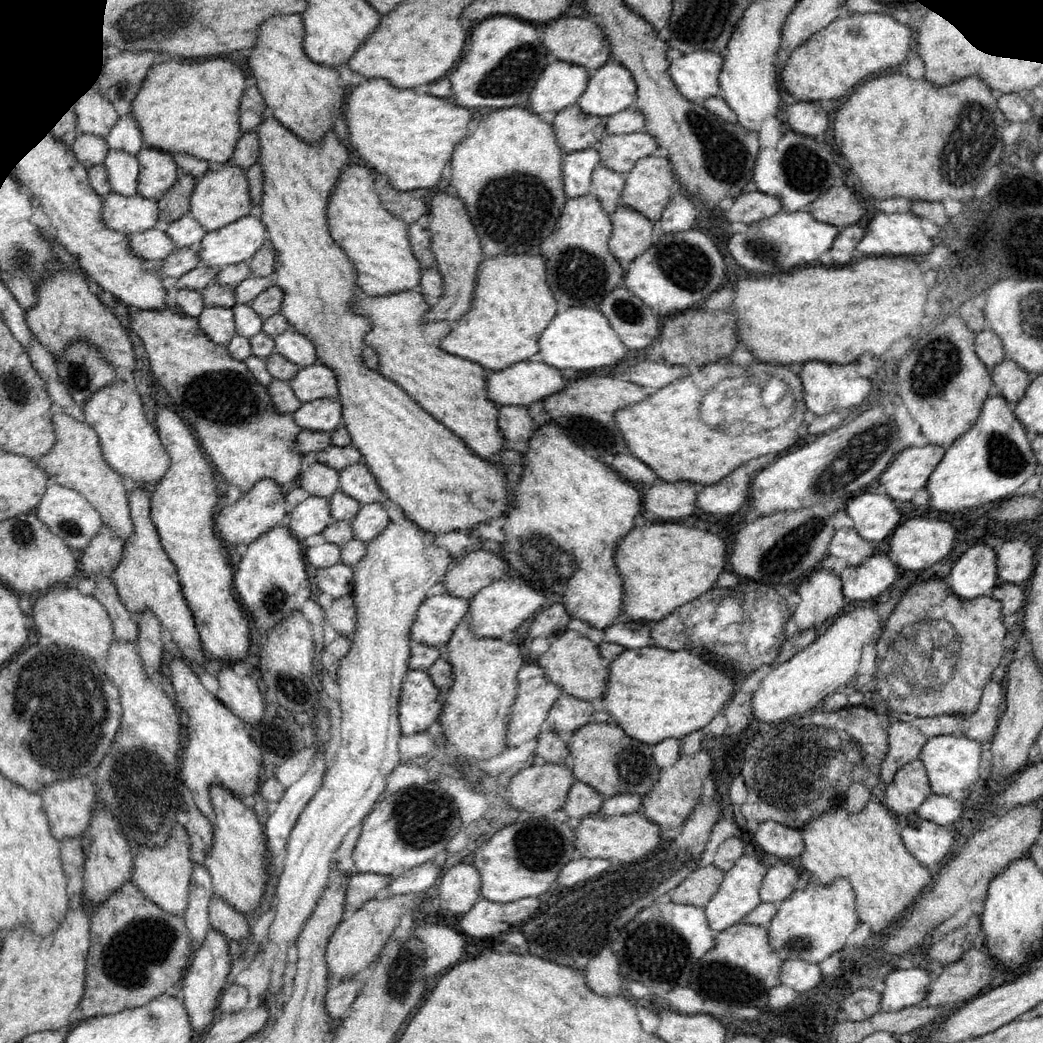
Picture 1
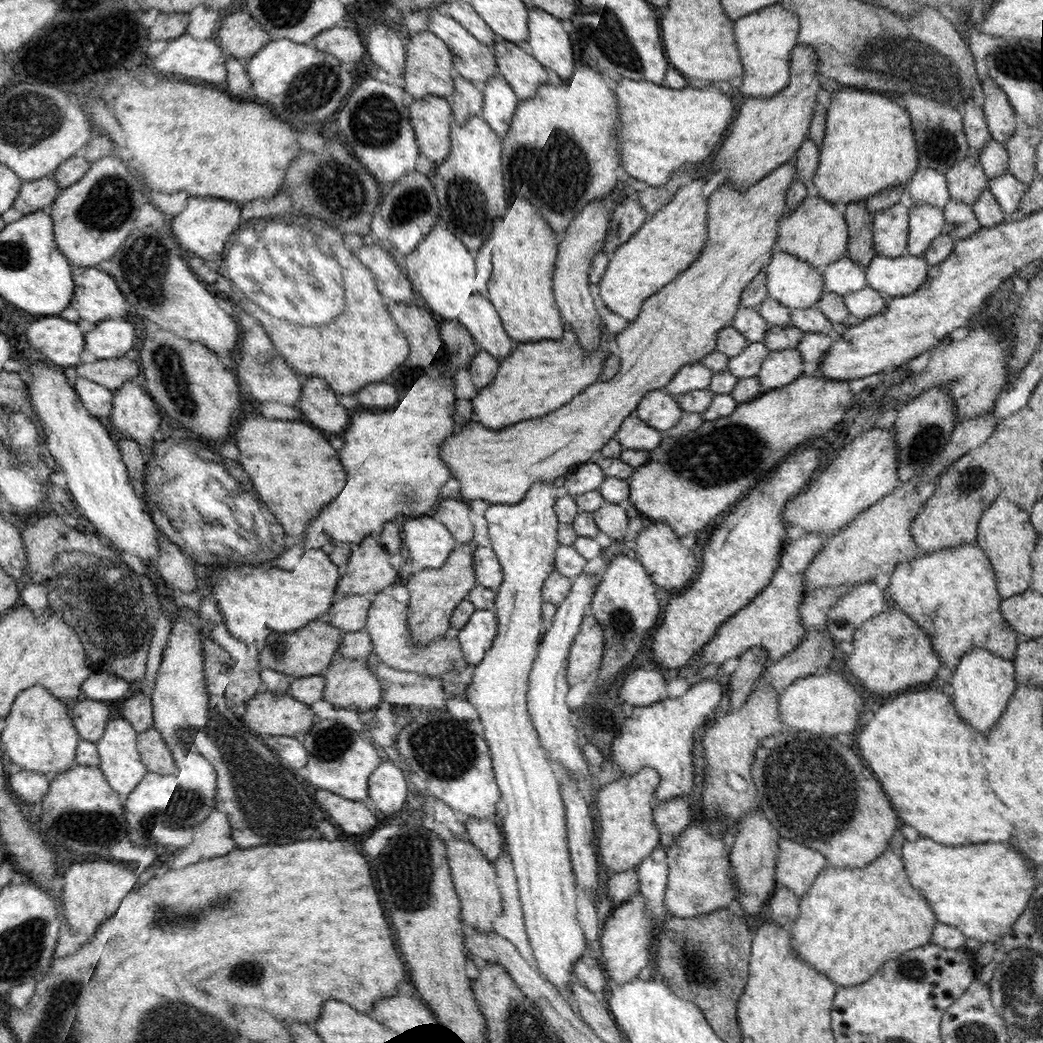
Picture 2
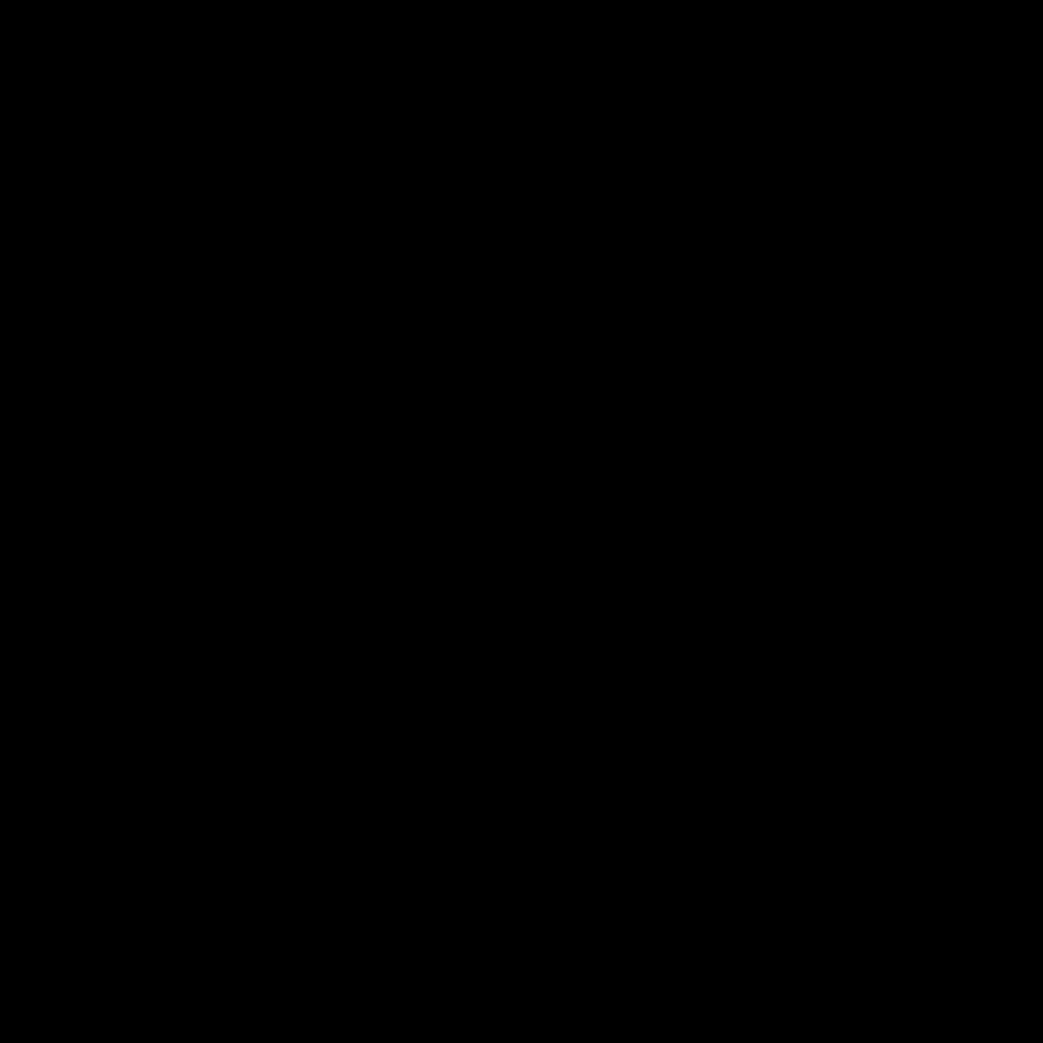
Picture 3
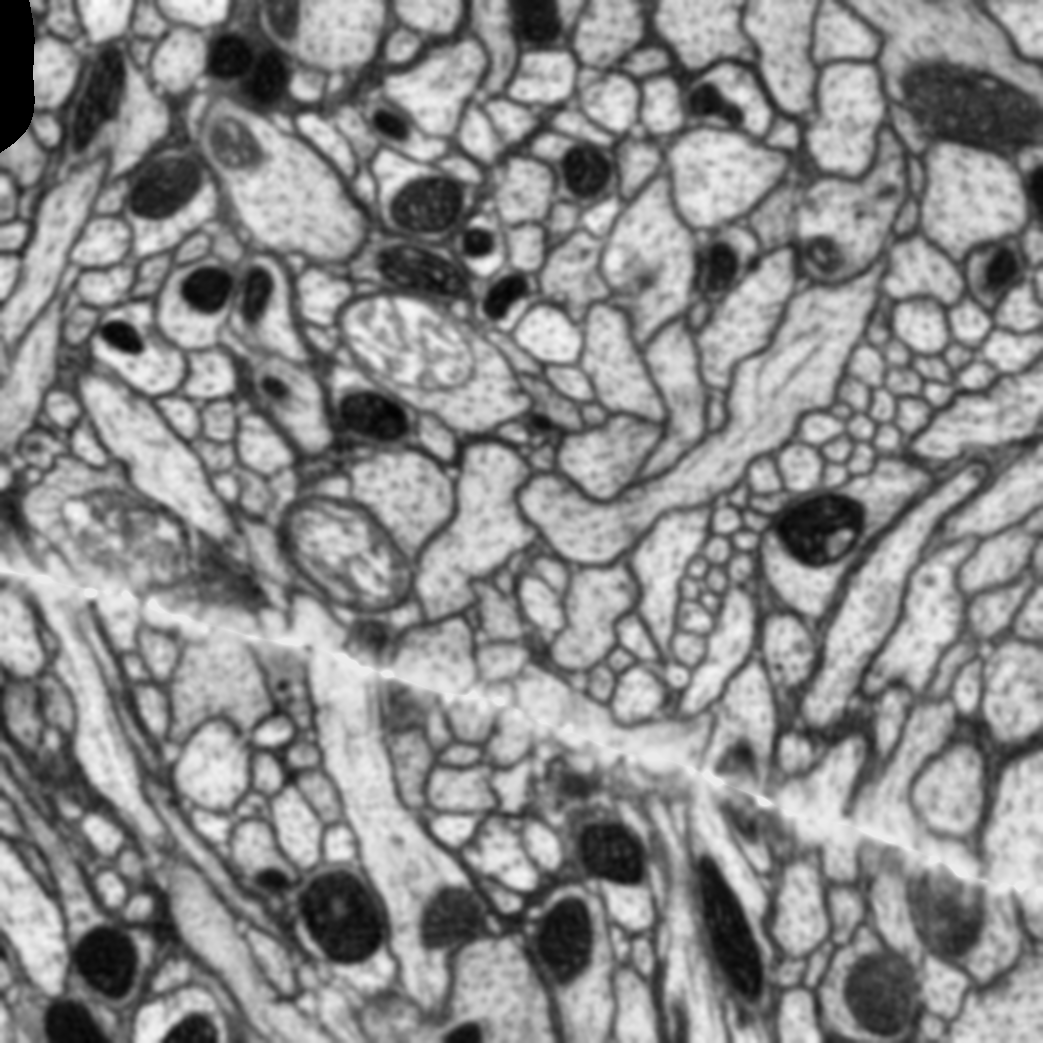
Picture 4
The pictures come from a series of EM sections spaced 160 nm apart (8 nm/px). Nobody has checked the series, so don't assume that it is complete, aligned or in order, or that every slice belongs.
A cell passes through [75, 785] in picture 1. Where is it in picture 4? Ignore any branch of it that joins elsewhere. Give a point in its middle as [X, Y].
[942, 984]

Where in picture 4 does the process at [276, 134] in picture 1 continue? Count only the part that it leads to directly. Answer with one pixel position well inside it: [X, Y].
[796, 376]

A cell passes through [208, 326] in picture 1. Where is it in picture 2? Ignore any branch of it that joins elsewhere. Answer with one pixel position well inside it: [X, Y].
[781, 368]

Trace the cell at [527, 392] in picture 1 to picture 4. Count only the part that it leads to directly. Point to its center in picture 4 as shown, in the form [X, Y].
[568, 381]

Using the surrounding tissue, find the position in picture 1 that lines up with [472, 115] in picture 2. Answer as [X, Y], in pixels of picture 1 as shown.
[601, 207]

